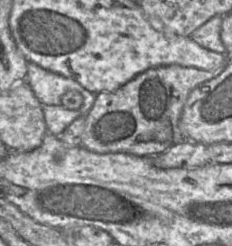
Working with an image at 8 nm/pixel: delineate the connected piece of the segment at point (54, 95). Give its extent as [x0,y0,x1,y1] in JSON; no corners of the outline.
[24,62,96,112]

